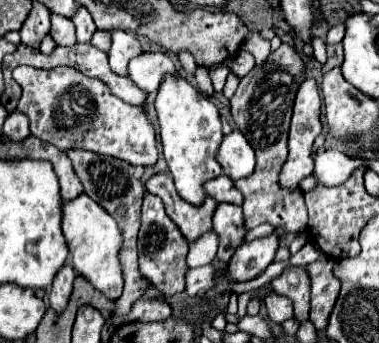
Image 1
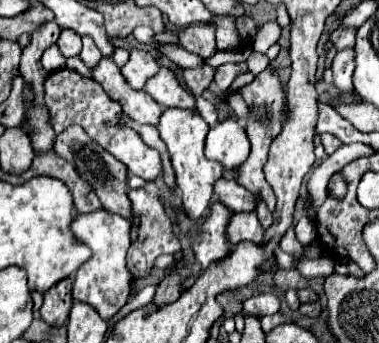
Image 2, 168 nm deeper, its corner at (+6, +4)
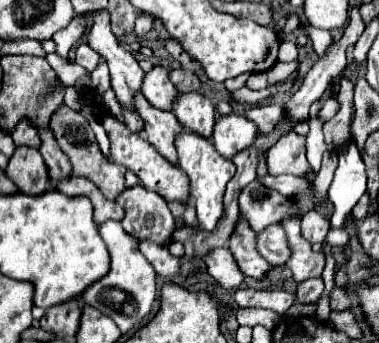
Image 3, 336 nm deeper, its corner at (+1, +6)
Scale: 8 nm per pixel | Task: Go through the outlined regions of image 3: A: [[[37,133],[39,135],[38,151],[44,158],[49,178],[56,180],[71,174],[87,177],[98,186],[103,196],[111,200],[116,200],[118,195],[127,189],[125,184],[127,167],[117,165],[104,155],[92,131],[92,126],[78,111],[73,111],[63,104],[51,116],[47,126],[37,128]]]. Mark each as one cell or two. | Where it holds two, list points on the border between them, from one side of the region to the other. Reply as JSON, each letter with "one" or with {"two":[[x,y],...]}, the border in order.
{"A":{"two":[[48,124],[59,148],[69,160],[73,173]]}}

